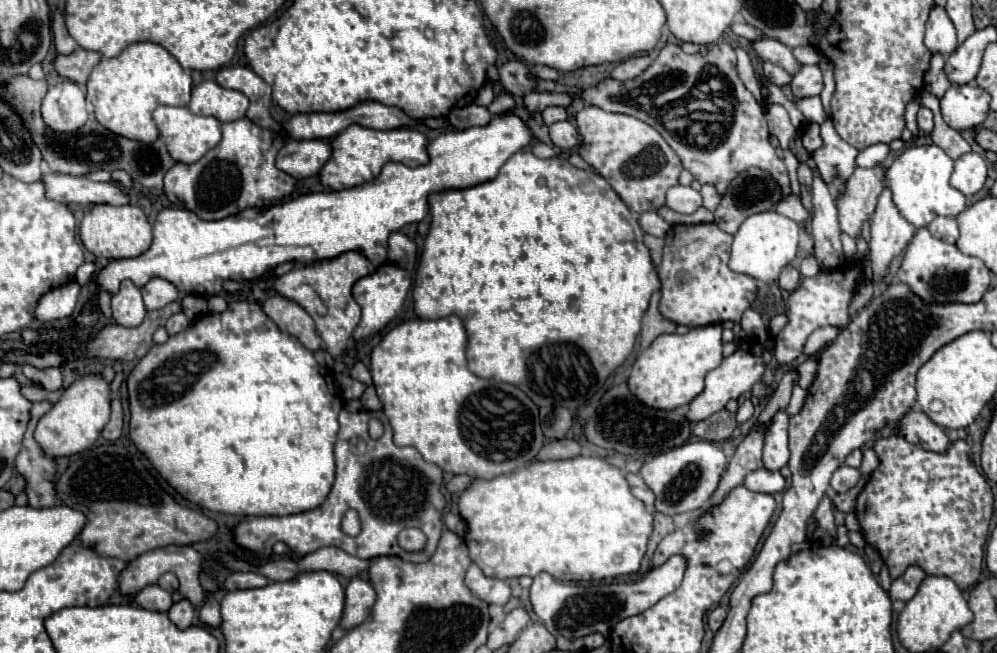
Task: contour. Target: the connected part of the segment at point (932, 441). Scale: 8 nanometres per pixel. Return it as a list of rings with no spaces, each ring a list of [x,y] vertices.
[[[910,409],[898,421],[898,435],[914,445],[920,445],[922,449],[936,453],[944,453],[944,449],[948,449],[950,445],[950,439],[944,429],[940,429],[926,413],[916,409]]]

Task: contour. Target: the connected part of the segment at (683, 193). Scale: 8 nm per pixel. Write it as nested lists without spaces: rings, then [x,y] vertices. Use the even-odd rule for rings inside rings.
[[[674,185],[666,193],[666,207],[678,213],[694,213],[698,207],[702,207],[702,197],[692,187]]]

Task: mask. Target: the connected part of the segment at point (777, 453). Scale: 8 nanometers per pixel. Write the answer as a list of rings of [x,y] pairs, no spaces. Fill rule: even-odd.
[[[778,411],[764,433],[762,461],[768,471],[778,471],[788,463],[788,415]]]

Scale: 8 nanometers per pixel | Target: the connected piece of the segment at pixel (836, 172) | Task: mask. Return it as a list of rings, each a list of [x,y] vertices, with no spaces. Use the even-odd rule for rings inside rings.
[[[832,123],[820,125],[820,137],[824,145],[816,151],[812,151],[812,159],[824,177],[824,181],[834,189],[834,195],[844,191],[844,181],[852,175],[856,169],[856,155],[858,151],[840,139]]]

